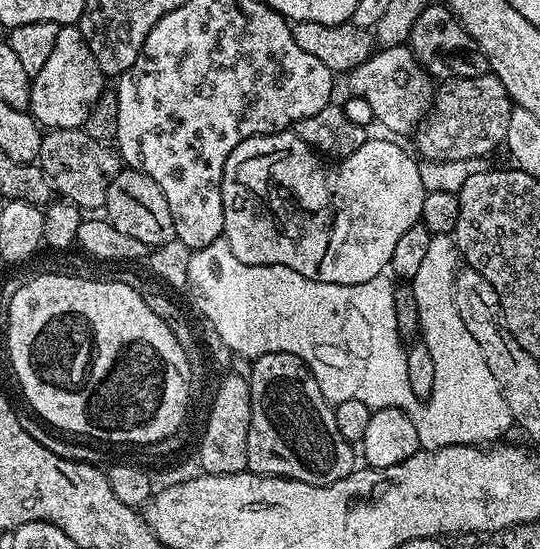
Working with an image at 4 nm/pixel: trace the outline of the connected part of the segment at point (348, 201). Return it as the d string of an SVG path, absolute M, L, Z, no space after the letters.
M292 132L258 134L254 138L236 144L236 148L232 148L232 156L228 156L224 164L224 176L222 177L222 203L224 204L222 233L224 241L230 246L232 256L236 256L236 260L249 266L292 268L292 272L300 272L300 276L324 284L364 284L364 280L372 280L376 275L383 273L389 267L392 251L395 250L400 236L404 236L408 228L419 225L424 208L424 196L427 192L420 180L419 159L413 153L410 155L404 147L389 142L389 140L394 140L386 138L371 137L360 149L352 152L352 156L335 161L333 164L319 157L308 144L304 144L304 140L300 140Z

